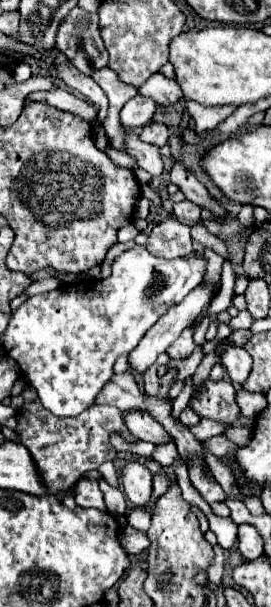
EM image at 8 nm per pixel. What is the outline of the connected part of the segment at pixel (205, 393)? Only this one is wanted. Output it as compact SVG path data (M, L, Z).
M207 380L205 386L199 390L199 396L195 396L189 406L201 416L209 420L217 420L223 424L235 424L237 416L241 414L237 402L235 402L235 386L229 380L213 382Z

